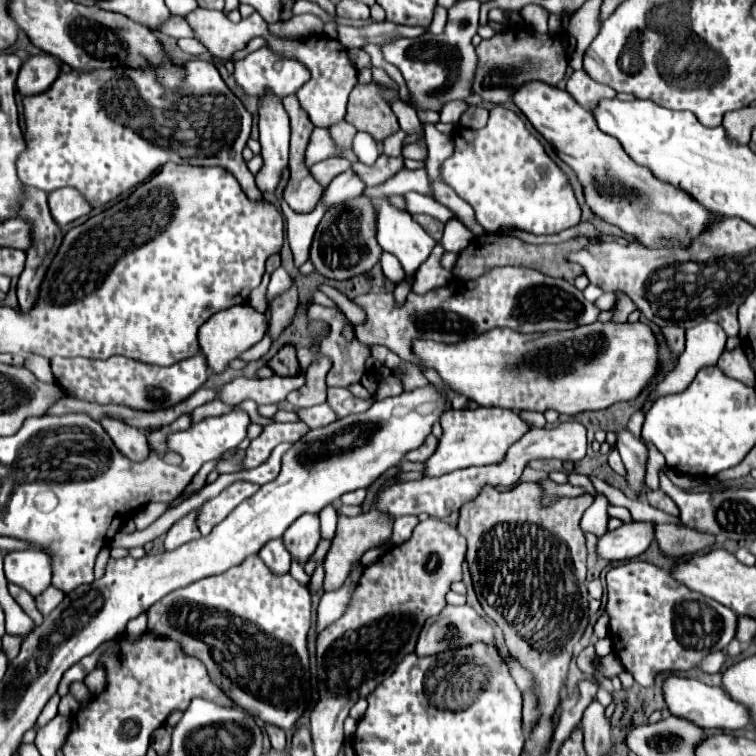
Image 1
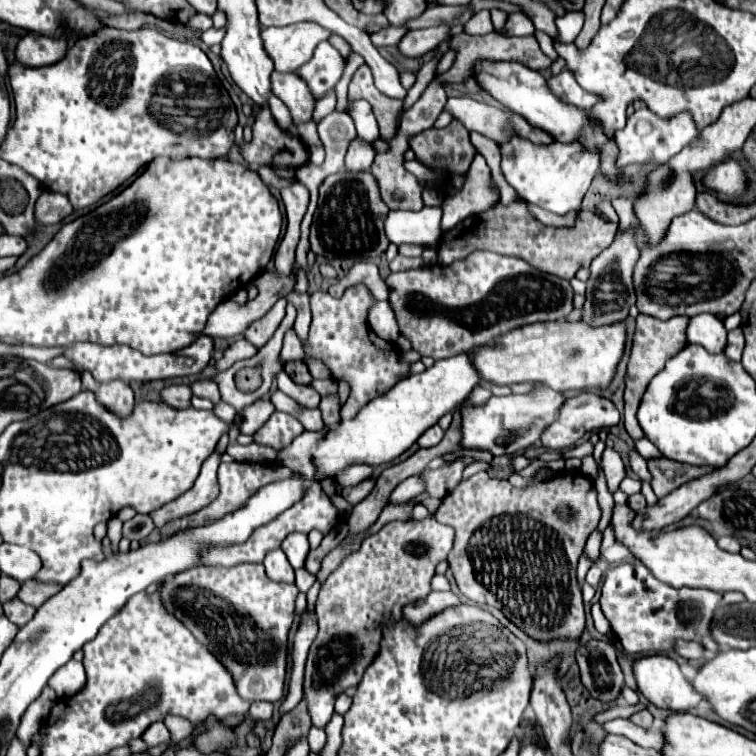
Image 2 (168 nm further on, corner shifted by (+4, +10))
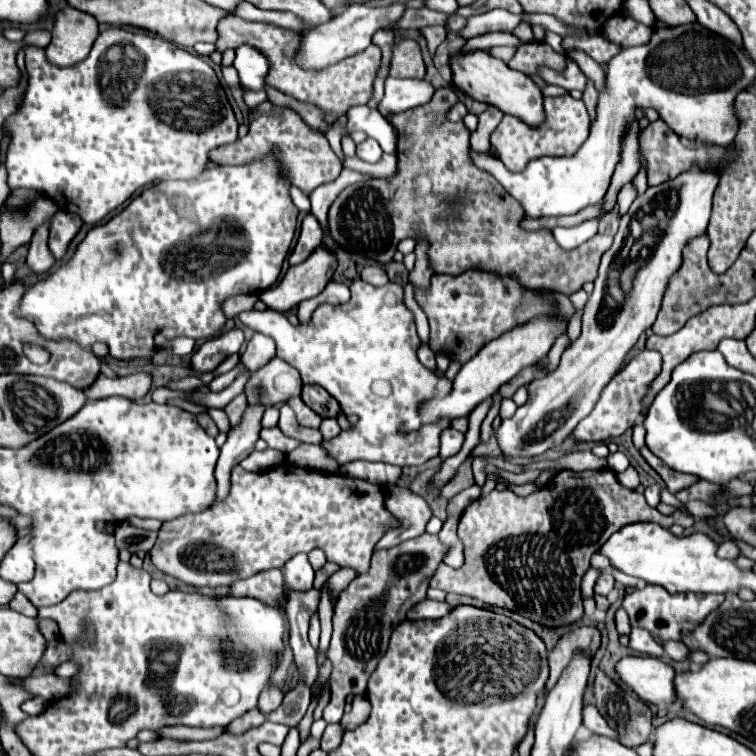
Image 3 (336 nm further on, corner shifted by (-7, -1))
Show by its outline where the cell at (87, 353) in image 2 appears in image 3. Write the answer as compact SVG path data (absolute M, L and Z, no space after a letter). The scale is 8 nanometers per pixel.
M233 328L227 334L221 334L213 340L207 340L191 358L191 368L199 374L213 372L227 356L239 352L243 344L243 332L239 328Z

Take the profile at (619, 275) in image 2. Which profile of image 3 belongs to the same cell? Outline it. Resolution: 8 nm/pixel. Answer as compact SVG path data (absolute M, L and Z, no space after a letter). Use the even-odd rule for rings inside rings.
M729 144L727 154L719 162L707 162L703 168L695 164L681 172L677 178L647 188L643 196L635 198L629 212L619 222L613 246L601 258L595 290L583 310L581 336L563 352L555 372L543 378L535 378L527 386L529 400L519 406L511 418L505 418L495 430L495 438L503 456L541 456L549 448L559 446L593 410L601 390L619 370L625 354L655 322L667 280L681 266L681 250L689 238L705 232L711 214L711 198L719 184L721 170L725 164L737 160L737 156L737 146ZM637 218L653 218L653 238L647 238L647 244L643 244L639 256L633 258L627 242L633 238L633 222L637 222ZM621 254L627 254L627 258L621 258ZM621 282L625 284L625 290L621 288ZM613 286L619 286L619 290L613 290Z

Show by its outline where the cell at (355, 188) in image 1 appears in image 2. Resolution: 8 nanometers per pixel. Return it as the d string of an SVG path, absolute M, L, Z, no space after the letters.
M354 137L348 145L346 169L348 171L368 171L370 165L374 163L374 157L376 157L374 147L368 141L364 141L360 137Z

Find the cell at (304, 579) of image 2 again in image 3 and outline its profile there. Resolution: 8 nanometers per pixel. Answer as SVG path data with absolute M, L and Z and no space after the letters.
M317 612L311 616L311 622L309 622L309 642L313 648L319 646L319 614Z

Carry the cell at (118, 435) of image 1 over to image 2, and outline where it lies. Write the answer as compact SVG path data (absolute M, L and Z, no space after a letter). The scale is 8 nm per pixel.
M84 371L82 373L82 387L94 391L98 401L108 405L108 409L114 409L116 413L120 413L120 417L128 417L128 413L134 407L134 391L126 381L112 379L108 383L102 383L102 381L96 381L92 377L92 373Z

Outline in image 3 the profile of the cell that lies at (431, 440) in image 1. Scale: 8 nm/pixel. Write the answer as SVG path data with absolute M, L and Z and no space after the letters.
M445 428L441 432L441 452L439 456L445 460L449 456L455 456L463 446L463 434L453 430L453 428Z

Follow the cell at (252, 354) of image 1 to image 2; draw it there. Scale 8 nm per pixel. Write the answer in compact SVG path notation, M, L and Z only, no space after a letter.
M238 339L234 343L230 343L224 351L224 357L220 361L216 361L216 371L224 371L228 367L232 367L236 361L242 361L242 359L248 359L252 355L256 355L256 347L252 347L246 339Z

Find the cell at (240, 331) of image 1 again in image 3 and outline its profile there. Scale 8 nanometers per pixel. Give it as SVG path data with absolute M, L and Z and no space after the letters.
M317 248L303 264L291 266L279 284L261 292L261 298L265 298L267 308L289 312L299 306L299 302L317 296L329 284L335 266L333 254Z

